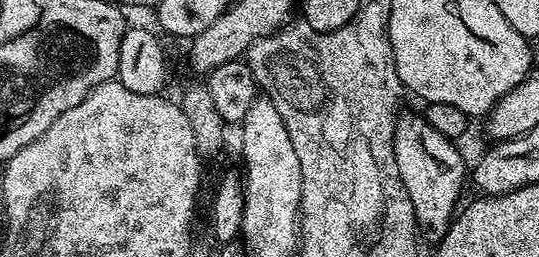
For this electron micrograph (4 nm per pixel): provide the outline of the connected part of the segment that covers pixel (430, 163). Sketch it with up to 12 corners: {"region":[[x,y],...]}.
{"region":[[425,114],[397,116],[394,156],[419,232],[446,236],[468,163]]}

